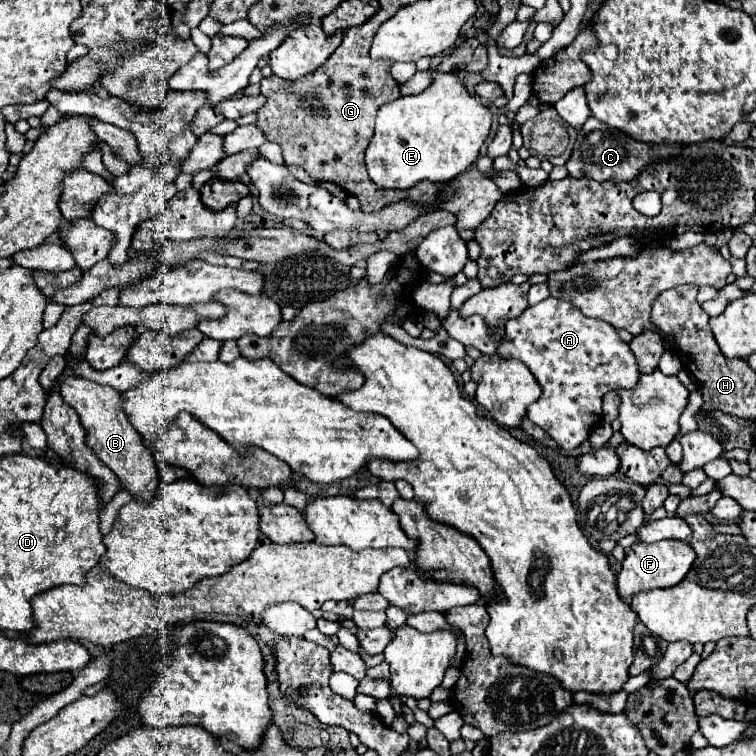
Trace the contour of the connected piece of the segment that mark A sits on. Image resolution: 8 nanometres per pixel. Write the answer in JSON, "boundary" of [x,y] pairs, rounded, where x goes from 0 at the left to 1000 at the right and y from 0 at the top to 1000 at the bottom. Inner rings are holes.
{"boundary":[[[722,394],[709,405],[698,405],[685,421],[672,423],[669,429],[667,452],[659,458],[659,471],[688,476],[696,481],[701,492],[709,497],[712,508],[717,511],[717,524],[698,537],[696,550],[722,569],[746,595],[757,595],[767,590],[783,571],[786,561],[794,556],[796,545],[796,524],[812,513],[836,513],[844,505],[844,484],[839,468],[828,452],[820,450],[812,431],[796,423],[786,423],[770,415],[765,405],[757,399],[746,399],[738,394]]]}

